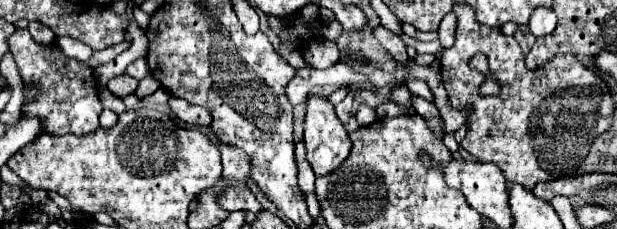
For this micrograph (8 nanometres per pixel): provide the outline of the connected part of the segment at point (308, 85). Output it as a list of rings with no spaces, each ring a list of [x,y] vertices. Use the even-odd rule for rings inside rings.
[[[338,62],[323,70],[314,70],[314,68],[298,70],[296,76],[290,80],[286,92],[290,96],[290,102],[296,106],[298,102],[304,102],[308,94],[328,97],[337,89],[347,88],[366,80],[367,76],[356,72],[352,66]]]

